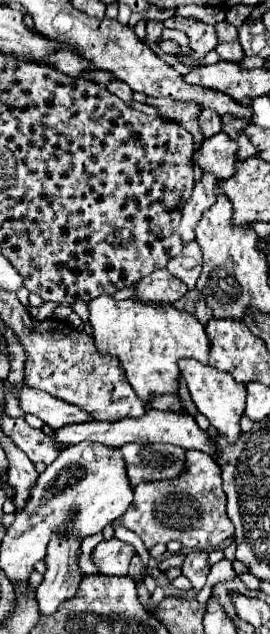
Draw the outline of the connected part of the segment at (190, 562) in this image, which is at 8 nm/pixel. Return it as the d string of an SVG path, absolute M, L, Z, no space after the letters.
M193 551L193 553L189 553L189 555L185 557L181 569L183 569L183 575L191 581L193 589L201 591L203 585L205 585L207 575L209 575L211 563L209 563L205 551Z

